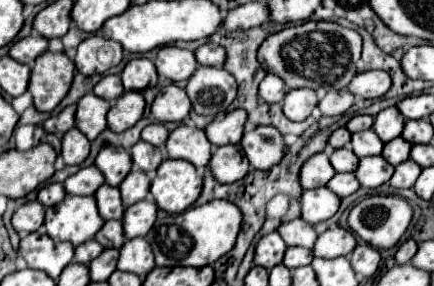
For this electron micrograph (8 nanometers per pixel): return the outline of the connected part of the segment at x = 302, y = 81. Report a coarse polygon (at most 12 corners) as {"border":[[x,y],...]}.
{"border":[[330,21],[270,35],[258,49],[288,89],[332,91],[356,75],[362,41]]}

